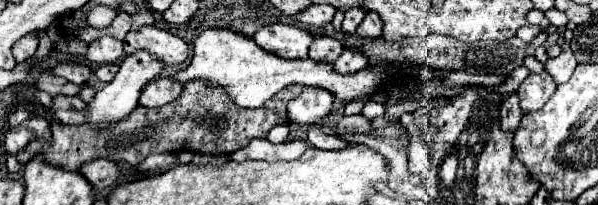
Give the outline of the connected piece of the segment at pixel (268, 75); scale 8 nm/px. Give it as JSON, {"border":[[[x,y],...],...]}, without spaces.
{"border":[[[210,28],[210,30],[204,30],[196,40],[194,40],[194,54],[192,54],[192,60],[186,68],[178,70],[178,72],[172,72],[168,78],[172,82],[178,82],[178,84],[186,84],[186,82],[192,82],[192,80],[202,80],[202,82],[212,82],[216,88],[224,90],[232,102],[236,102],[238,106],[244,106],[244,108],[260,108],[264,106],[266,100],[270,100],[278,90],[282,90],[284,86],[288,84],[302,84],[302,86],[318,86],[318,88],[326,88],[328,92],[332,92],[336,98],[340,100],[354,100],[362,94],[372,94],[372,88],[376,88],[376,80],[380,80],[380,68],[384,64],[378,64],[378,66],[368,66],[364,68],[364,72],[356,72],[356,76],[340,76],[334,72],[332,64],[320,64],[320,62],[314,62],[310,58],[306,60],[284,60],[284,58],[278,58],[270,52],[264,52],[262,48],[256,46],[256,42],[244,34],[238,34],[238,32],[232,32],[232,30],[222,30],[222,28]]]}

